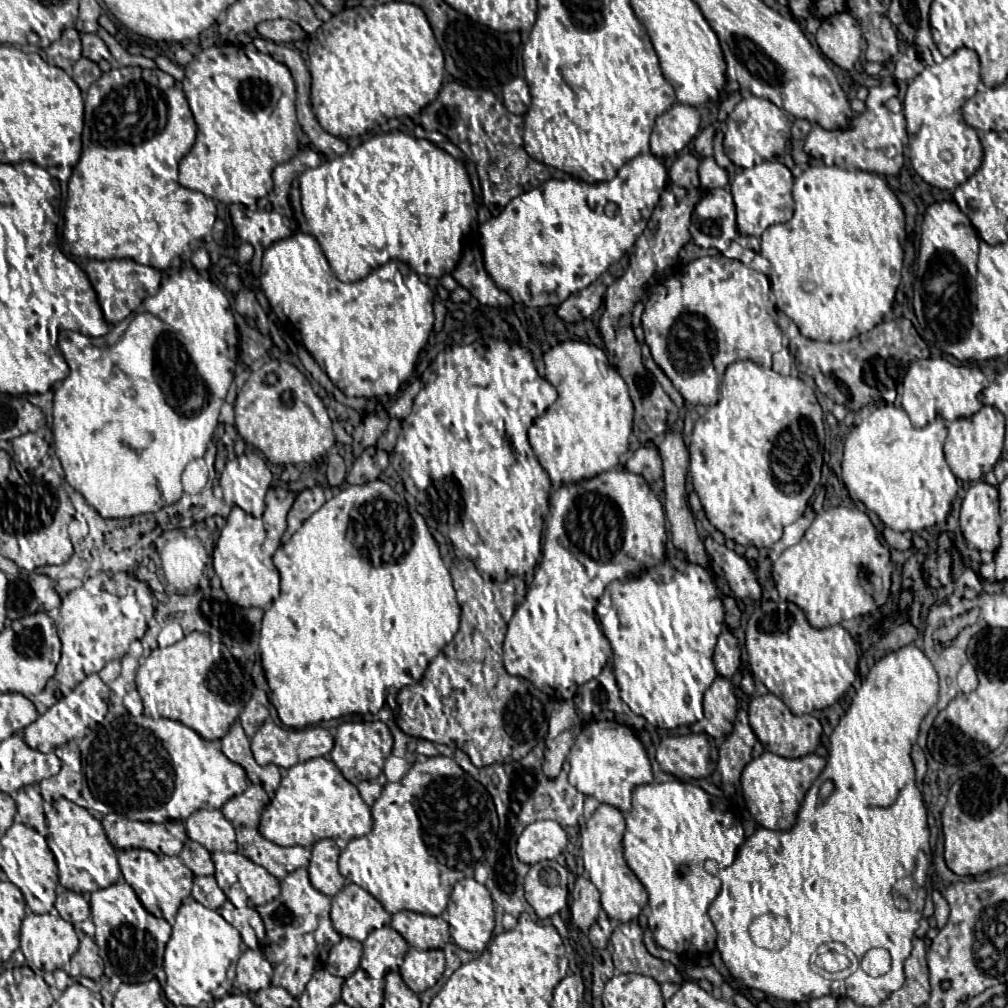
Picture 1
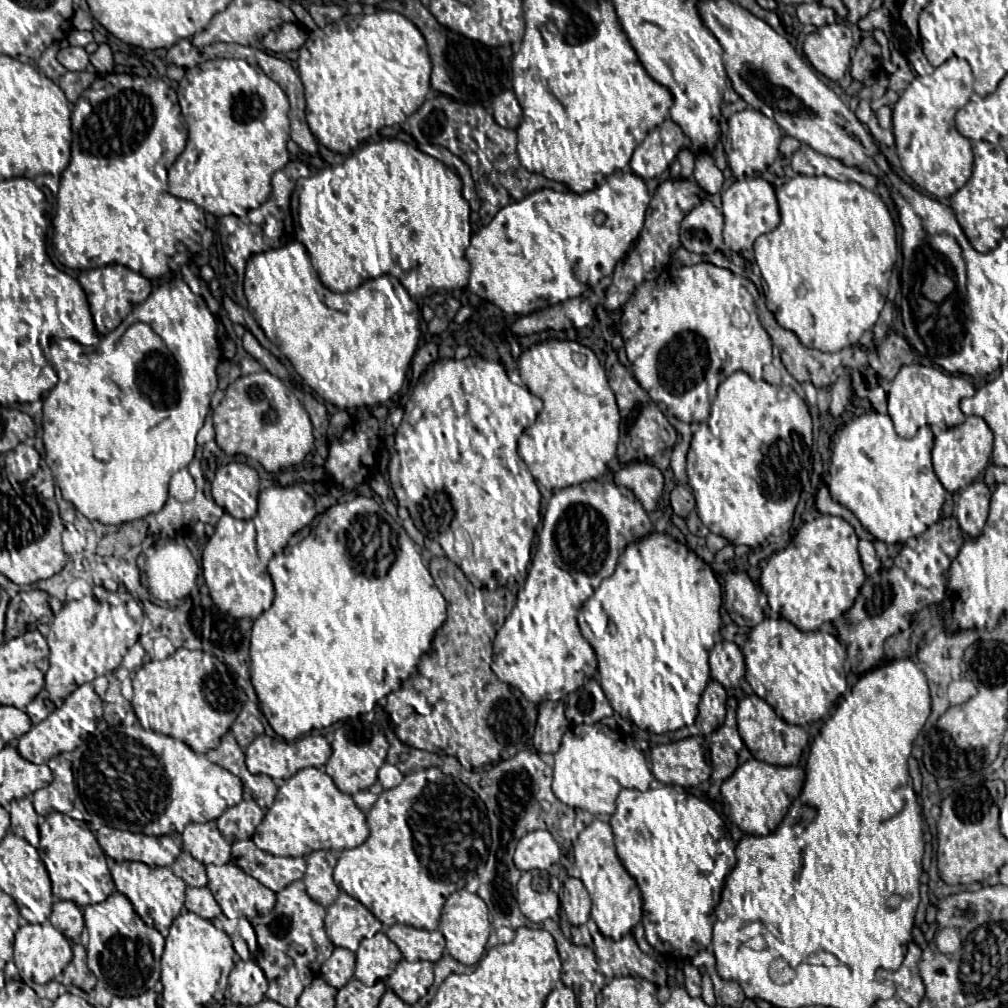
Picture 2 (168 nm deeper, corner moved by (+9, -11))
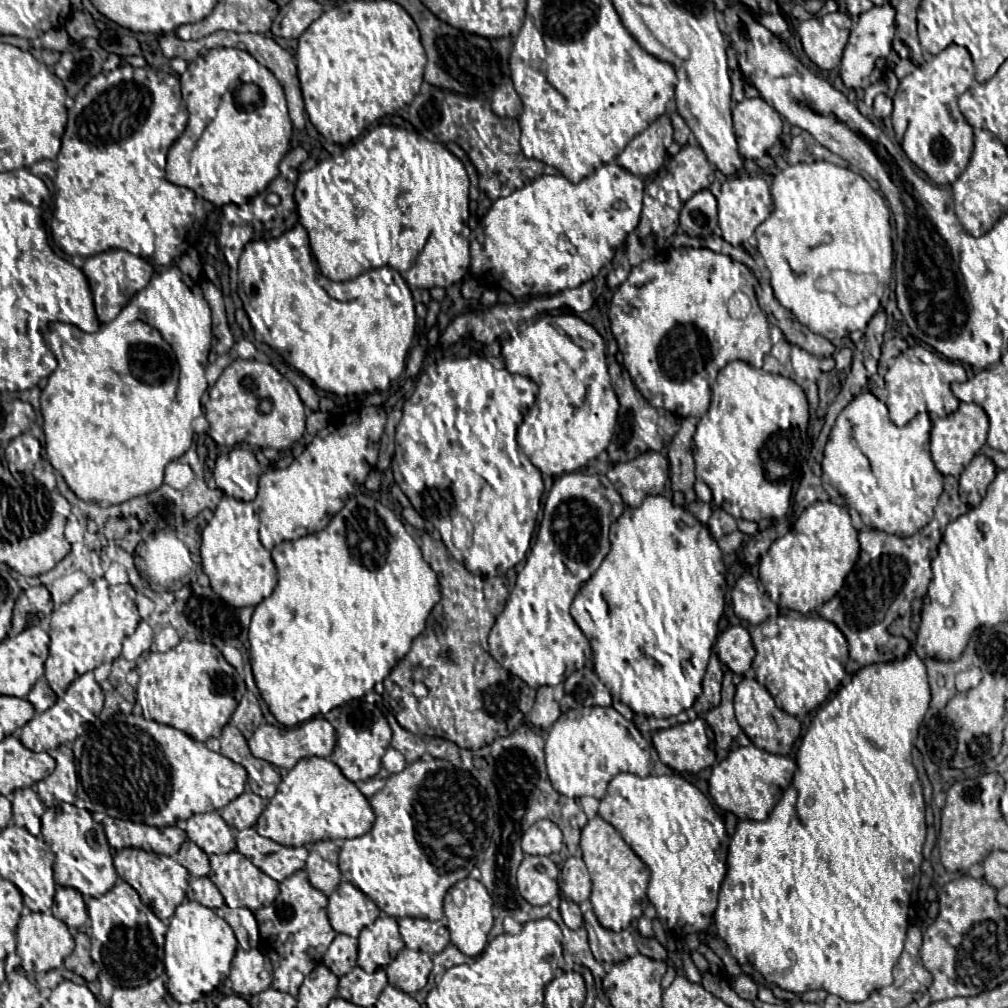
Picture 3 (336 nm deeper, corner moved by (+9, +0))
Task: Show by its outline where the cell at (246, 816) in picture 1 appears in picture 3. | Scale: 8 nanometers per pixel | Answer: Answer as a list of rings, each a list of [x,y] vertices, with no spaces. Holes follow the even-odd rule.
[[[245,791],[241,793],[235,801],[231,801],[229,805],[225,805],[223,809],[219,809],[219,815],[225,819],[225,823],[239,831],[239,829],[247,829],[247,827],[253,827],[257,817],[261,815],[261,811],[265,809],[269,800],[251,793],[251,791]]]

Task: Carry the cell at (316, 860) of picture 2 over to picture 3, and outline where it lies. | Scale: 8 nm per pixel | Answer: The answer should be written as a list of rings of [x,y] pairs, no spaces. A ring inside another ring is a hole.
[[[317,841],[309,847],[309,857],[307,857],[307,867],[309,883],[319,889],[325,895],[331,895],[339,881],[341,881],[341,871],[339,871],[339,847],[333,841]]]

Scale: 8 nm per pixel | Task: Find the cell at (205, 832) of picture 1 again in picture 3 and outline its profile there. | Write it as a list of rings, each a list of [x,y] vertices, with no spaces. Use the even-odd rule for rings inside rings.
[[[217,811],[197,813],[187,821],[187,837],[197,843],[207,855],[231,853],[235,849],[235,837],[231,827],[221,819]]]

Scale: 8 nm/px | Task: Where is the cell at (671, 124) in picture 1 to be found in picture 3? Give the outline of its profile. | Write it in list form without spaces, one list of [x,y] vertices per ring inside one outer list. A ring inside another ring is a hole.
[[[663,115],[627,143],[623,153],[617,157],[617,163],[629,173],[635,173],[637,177],[653,175],[663,165],[667,147],[671,143],[673,143],[671,119],[669,115]]]

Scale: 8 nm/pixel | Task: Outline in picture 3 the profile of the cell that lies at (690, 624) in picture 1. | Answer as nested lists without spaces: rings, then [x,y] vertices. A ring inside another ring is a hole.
[[[647,495],[639,507],[625,507],[625,511],[611,525],[609,541],[611,541],[611,549],[609,549],[607,557],[603,559],[599,569],[591,575],[591,579],[579,589],[579,593],[571,605],[571,617],[581,627],[583,635],[589,639],[591,649],[593,649],[595,673],[599,673],[599,679],[603,681],[603,685],[607,685],[607,689],[611,691],[611,695],[615,699],[629,705],[633,709],[633,713],[655,715],[657,719],[679,715],[681,711],[687,711],[695,703],[695,699],[701,695],[701,681],[703,681],[703,675],[707,669],[711,647],[713,647],[717,631],[719,631],[719,619],[724,613],[725,601],[722,587],[726,587],[726,567],[723,562],[723,553],[719,549],[717,541],[711,537],[711,531],[705,523],[701,523],[697,517],[693,517],[685,507],[673,505],[673,501],[663,495]]]

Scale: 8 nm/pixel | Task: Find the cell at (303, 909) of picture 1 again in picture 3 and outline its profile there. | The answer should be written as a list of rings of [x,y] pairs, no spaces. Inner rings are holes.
[[[299,871],[281,883],[281,893],[277,895],[273,905],[255,911],[255,919],[259,923],[261,935],[259,947],[275,961],[271,987],[297,997],[299,985],[321,961],[323,953],[337,937],[337,931],[331,927],[327,919],[327,897],[309,883],[305,871]]]

